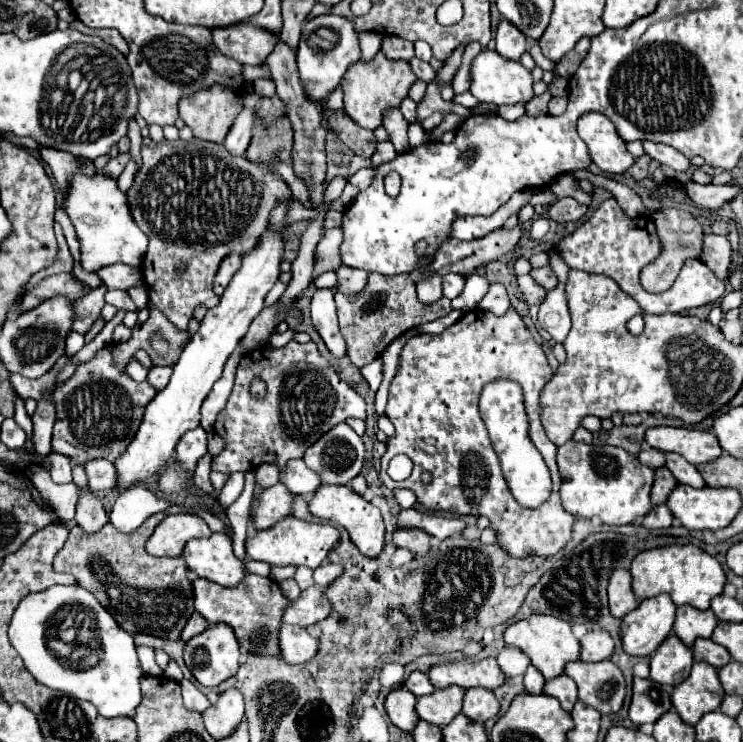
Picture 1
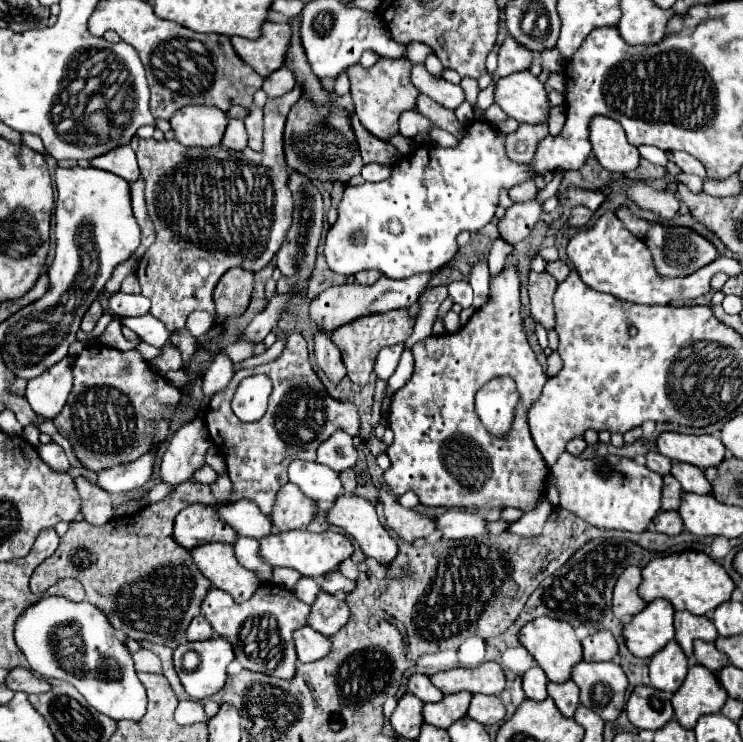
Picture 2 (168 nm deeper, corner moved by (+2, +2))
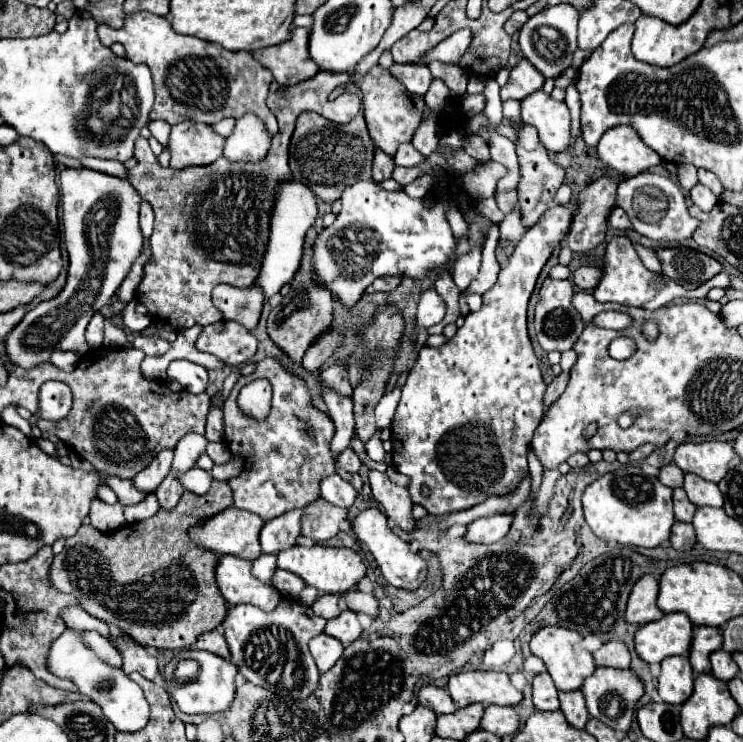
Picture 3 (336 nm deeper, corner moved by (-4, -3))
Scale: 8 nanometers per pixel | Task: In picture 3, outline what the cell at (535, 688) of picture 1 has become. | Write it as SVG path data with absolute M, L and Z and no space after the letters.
M541 673L533 679L533 705L539 711L559 709L559 691L553 685L553 679L549 673Z

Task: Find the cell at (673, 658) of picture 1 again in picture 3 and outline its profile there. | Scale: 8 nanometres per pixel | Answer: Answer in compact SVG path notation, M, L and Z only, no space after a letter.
M667 657L667 661L661 663L661 675L659 675L659 695L665 703L681 705L691 697L693 693L693 669L689 663L689 657Z

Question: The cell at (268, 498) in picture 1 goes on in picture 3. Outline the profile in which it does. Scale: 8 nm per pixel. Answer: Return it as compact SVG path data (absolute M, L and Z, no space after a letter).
M319 499L305 507L301 529L305 537L311 537L313 541L323 543L339 533L339 525L345 519L347 519L347 509Z

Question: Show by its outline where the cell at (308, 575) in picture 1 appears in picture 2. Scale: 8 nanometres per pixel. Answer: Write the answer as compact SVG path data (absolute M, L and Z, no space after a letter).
M301 576L301 580L295 584L295 588L293 588L293 592L305 602L305 604L313 604L313 600L315 600L315 596L317 596L317 592L319 592L321 588L319 588L319 582L315 580L315 578L311 578L311 576Z

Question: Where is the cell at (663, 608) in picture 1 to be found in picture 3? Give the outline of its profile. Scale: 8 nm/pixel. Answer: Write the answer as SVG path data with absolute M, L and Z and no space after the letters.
M663 615L659 621L651 621L637 631L637 655L645 663L661 663L665 657L685 655L691 647L691 631L693 623L687 615Z

